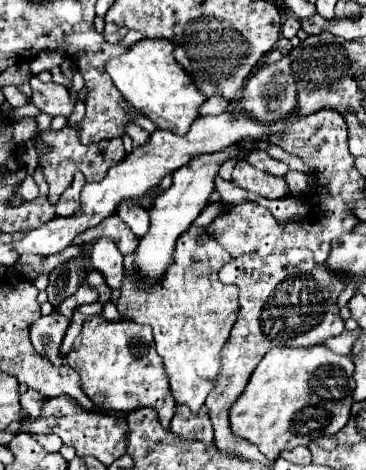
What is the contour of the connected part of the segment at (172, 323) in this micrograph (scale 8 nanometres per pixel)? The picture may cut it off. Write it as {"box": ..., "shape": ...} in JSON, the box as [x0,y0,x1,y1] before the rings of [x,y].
{"box":[116,225,240,413],"shape":[[[190,225],[176,241],[176,251],[174,251],[172,259],[174,261],[162,275],[162,281],[158,281],[158,285],[148,285],[146,279],[136,273],[134,255],[124,257],[126,277],[122,281],[122,289],[120,289],[122,295],[116,303],[116,307],[124,319],[152,327],[154,339],[156,339],[156,351],[164,361],[166,375],[170,379],[170,391],[172,391],[174,399],[182,405],[188,405],[190,411],[196,413],[204,405],[208,393],[214,387],[214,377],[220,371],[220,351],[230,337],[230,329],[236,323],[238,309],[240,309],[238,307],[238,289],[232,285],[224,285],[218,279],[218,271],[222,269],[222,265],[226,261],[230,261],[230,255],[218,245],[216,237],[210,235],[208,227]]]}

